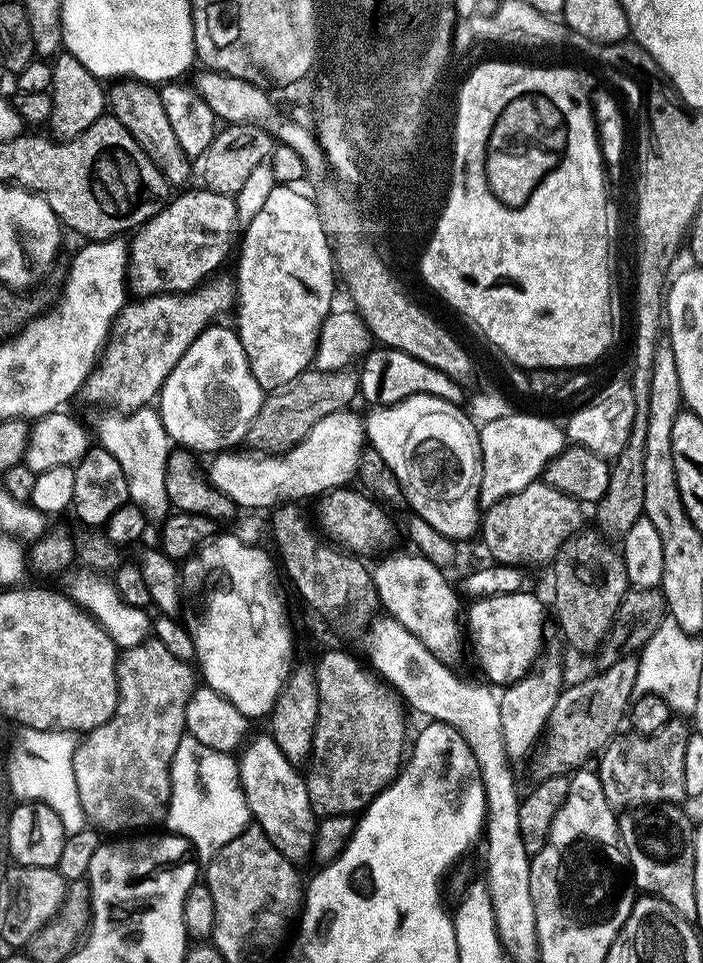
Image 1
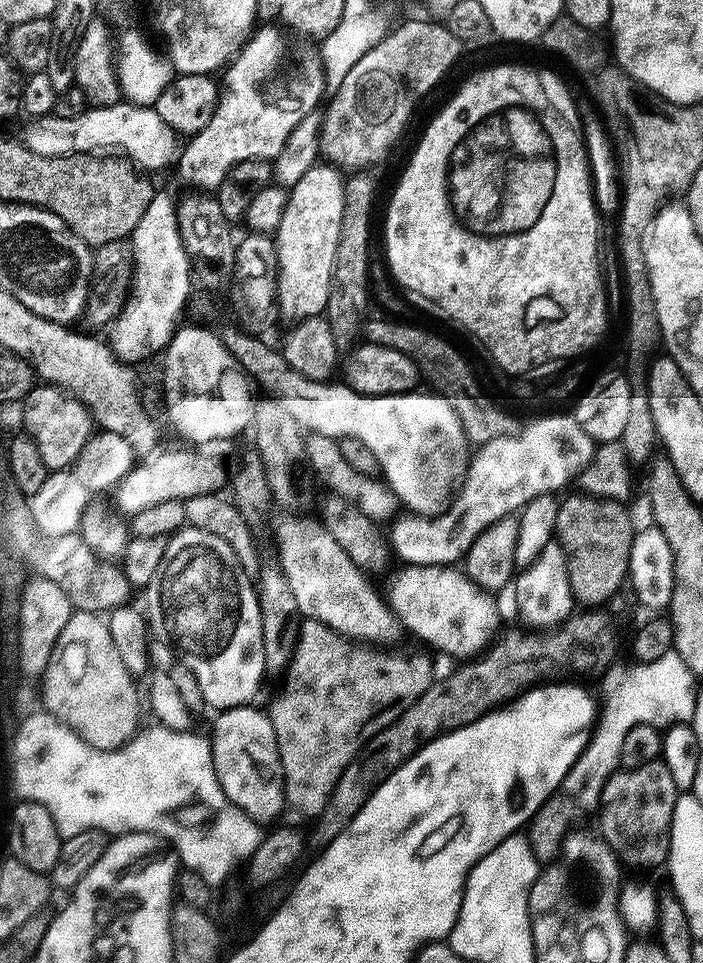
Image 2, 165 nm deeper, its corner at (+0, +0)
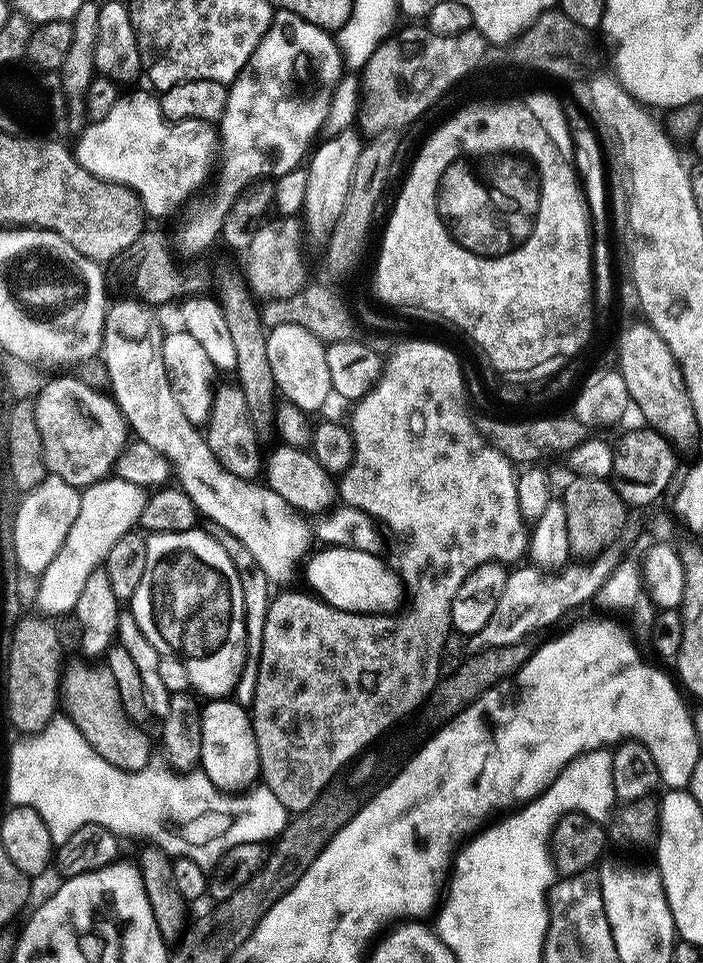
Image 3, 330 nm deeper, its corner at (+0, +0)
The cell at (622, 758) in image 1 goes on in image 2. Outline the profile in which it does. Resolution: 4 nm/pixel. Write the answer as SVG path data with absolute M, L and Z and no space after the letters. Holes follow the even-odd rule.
M663 759L651 760L637 768L621 767L609 776L604 789L599 792L600 828L599 835L611 846L612 851L620 860L621 865L632 868L656 868L665 863L668 858L668 838L672 831L674 806L678 789L674 782L674 774L668 769Z

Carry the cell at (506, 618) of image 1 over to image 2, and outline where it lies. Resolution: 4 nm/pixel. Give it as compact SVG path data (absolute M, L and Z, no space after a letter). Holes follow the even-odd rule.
M408 566L392 584L390 607L399 623L448 656L476 658L493 643L500 612L491 595L452 566Z

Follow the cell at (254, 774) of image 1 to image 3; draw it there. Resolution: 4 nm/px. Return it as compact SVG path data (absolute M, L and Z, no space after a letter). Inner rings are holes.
M212 698L201 707L200 725L202 726L202 754L199 767L204 775L210 778L210 782L214 782L214 786L222 789L223 792L233 794L255 785L260 774L260 759L256 739L252 733L249 711L235 699Z

